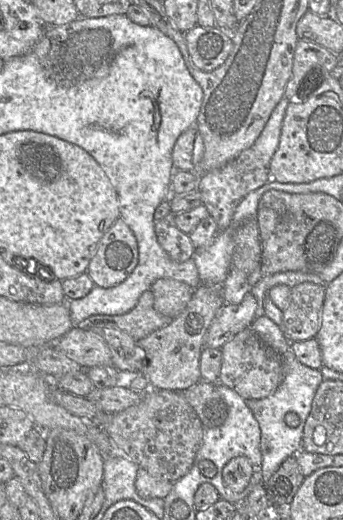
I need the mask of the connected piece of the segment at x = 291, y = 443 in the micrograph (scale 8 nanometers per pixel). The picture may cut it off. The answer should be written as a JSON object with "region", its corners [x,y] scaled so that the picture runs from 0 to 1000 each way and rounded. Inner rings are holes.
{"region":[[[845,660],[845,669],[822,681],[825,727],[805,752],[784,763],[770,767],[714,769],[717,779],[735,790],[741,802],[752,810],[761,827],[758,863],[764,871],[764,921],[767,929],[778,929],[793,913],[813,902],[819,892],[845,877],[866,873],[880,865],[880,842],[892,808],[907,792],[910,773],[921,752],[942,731],[933,710],[913,710],[883,702],[860,685]],[[837,794],[860,794],[872,802],[872,817],[866,821],[843,821],[828,808]]]}

